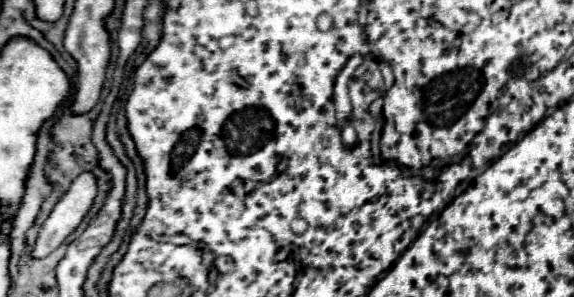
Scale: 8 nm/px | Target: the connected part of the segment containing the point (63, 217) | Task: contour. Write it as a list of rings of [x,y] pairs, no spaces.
[[[80,174],[56,202],[50,216],[44,220],[30,258],[46,258],[50,252],[54,252],[82,222],[84,214],[94,202],[94,196],[96,180],[92,178],[92,174]]]

